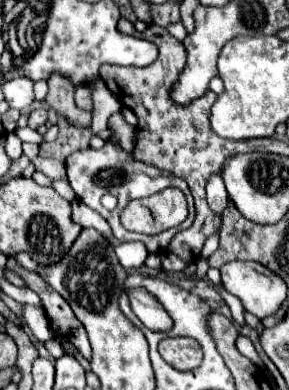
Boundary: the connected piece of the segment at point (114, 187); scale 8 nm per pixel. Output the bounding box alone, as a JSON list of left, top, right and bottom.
[66,143,194,253]

